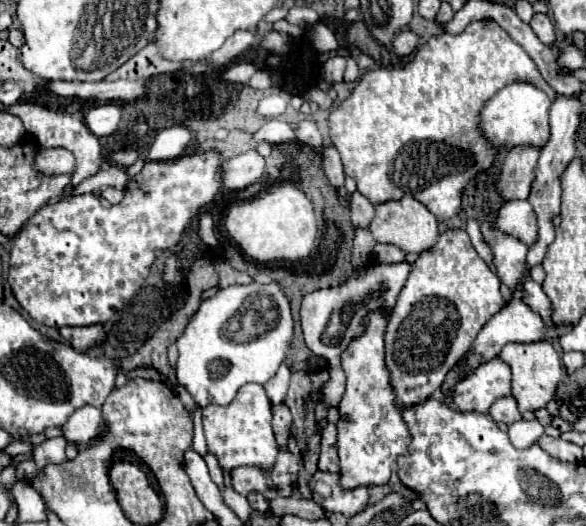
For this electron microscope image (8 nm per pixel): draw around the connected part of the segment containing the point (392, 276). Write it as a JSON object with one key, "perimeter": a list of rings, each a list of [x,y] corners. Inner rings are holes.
{"perimeter":[[[399,262],[399,264],[387,264],[387,266],[371,266],[367,270],[355,272],[347,278],[347,282],[327,288],[327,290],[317,290],[307,296],[303,296],[301,302],[301,326],[303,326],[303,336],[307,342],[307,348],[313,350],[315,354],[323,356],[329,360],[329,374],[331,380],[343,380],[343,370],[341,370],[341,352],[347,348],[347,344],[357,338],[363,332],[363,316],[377,310],[385,308],[391,310],[407,276],[411,272],[411,264]]]}

